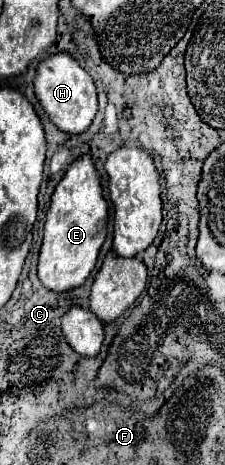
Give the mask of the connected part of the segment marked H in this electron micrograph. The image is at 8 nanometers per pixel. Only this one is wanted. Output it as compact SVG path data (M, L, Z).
M70 52L50 54L38 64L36 78L34 78L34 90L44 112L50 116L50 120L68 134L84 132L92 124L98 112L96 84L92 76L72 58Z

